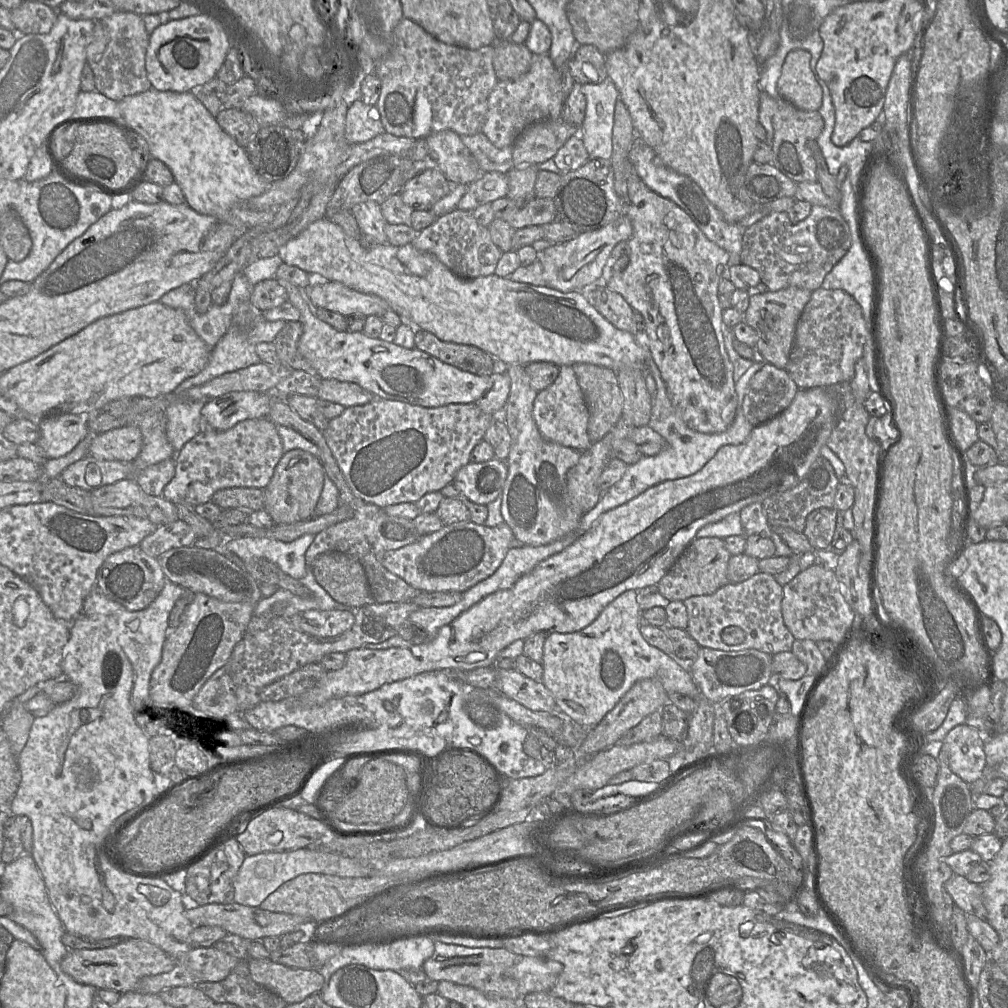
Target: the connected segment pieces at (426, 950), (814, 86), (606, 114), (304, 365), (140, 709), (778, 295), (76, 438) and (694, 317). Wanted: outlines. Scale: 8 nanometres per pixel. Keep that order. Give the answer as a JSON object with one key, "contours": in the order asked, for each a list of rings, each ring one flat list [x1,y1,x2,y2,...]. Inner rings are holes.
{"contours":[[[447,936,419,937,407,940,400,940,386,945,364,945,356,948,341,949,338,954,328,960,318,971,324,978,326,987,333,974,348,965,362,965,373,970,393,970,396,972,409,969,421,969,426,960,428,960,435,951,437,942,466,946,469,948,503,948,504,940,499,939,472,939]],[[803,49,790,51,777,81,777,90,795,107,804,111,818,111,822,104,822,89,810,68,811,54]],[[608,76,602,83,582,84,587,99,586,115,580,127,580,136,589,159,611,160,613,152,613,127,616,102,620,93]],[[299,321,287,322,272,343,281,364,293,370,303,370,311,375,316,375,316,370,298,351,298,342,302,333,303,326]],[[166,579,165,585,157,598,148,607,139,611,127,610,124,606,109,599,94,588,84,599,82,614,90,618,103,616,103,621,105,621,107,626,112,631,116,630,118,643,131,665,133,683,130,696,136,722,137,713,141,713,142,717,150,716,147,713,150,678,153,670,161,660,163,646,170,633,168,629,170,613,176,601,190,593,193,592]],[[788,287,764,293,751,292,744,321,757,333,757,348,765,360,784,369,792,351,798,320,809,302,812,292,799,287]],[[53,413,37,424,40,438,36,444,47,459,58,459,68,454,88,434,85,415]],[[629,156,617,166,614,171,614,181,617,191,620,192,623,202,623,214,626,214,632,222,633,235,628,240,630,247,630,262,627,268,620,273,613,270,613,274,607,281,607,286,617,293,619,293,631,307,640,312,645,320,645,331,649,339,649,350,653,360,655,361,661,377,664,380,669,396,674,407,681,415,683,421,689,428,701,433,721,433,726,431,734,421,737,408,737,393,733,378,733,364,731,363,724,344,723,336,723,308,718,298,718,286,721,279,729,279,728,260,729,254,717,244,709,240,700,228,695,224,692,218,673,201,664,198,652,191,639,177,635,166,629,159]]]}

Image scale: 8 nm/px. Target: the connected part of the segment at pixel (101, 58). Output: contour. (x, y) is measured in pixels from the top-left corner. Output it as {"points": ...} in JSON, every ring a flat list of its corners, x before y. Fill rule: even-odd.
{"points":[[117,11,94,21,91,41,86,48,86,60,94,73,95,91,119,102,125,97,151,89,145,69,150,36,146,32,143,17,132,12]]}

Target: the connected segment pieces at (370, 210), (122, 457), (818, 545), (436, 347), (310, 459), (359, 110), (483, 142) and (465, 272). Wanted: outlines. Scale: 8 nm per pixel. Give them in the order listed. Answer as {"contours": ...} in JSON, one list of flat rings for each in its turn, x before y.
{"contours":[[[368,201,354,205,350,212,355,217,362,232,367,234,374,244,389,244,385,226,387,220,384,218,380,205]],[[138,427,115,428,93,437,88,456,97,460,132,462,140,453,142,443]],[[819,508,807,516,803,534,814,551,832,551,836,520,836,508]],[[423,329,416,331,415,347,460,370,490,376,495,372,495,358,478,347,445,342]],[[301,449,283,454,264,492,264,509,275,524,292,524,310,519,327,478,320,458]],[[354,101,348,108,344,138,350,144,363,143,384,133,380,113,376,105]],[[483,133,460,135,462,142,485,172,508,174,514,167,513,146,497,148]],[[455,209,438,217,432,225,419,232,412,242,413,246,434,255,460,278,473,279,494,274,503,252,493,243,489,228,479,224,472,212]]]}

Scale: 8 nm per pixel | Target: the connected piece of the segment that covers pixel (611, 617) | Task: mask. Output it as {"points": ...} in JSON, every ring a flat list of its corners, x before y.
{"points":[[629,590,620,594,591,624,580,631,546,635,541,662,544,671,542,683,552,693,557,710,586,728,595,727,628,690,642,679,658,679,668,694,677,692,692,699,702,696,687,666,679,665,642,637,640,633,642,610,637,602,637,593,636,590]]}

